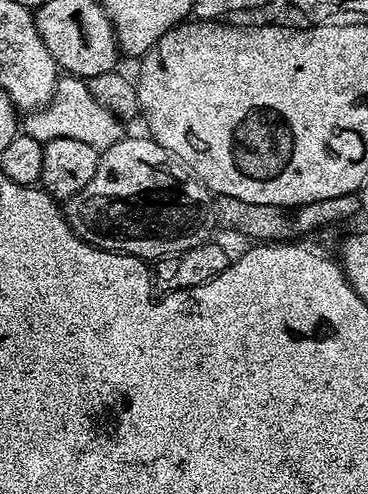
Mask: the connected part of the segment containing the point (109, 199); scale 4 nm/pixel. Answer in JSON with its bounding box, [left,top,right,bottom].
[66,134,217,262]

